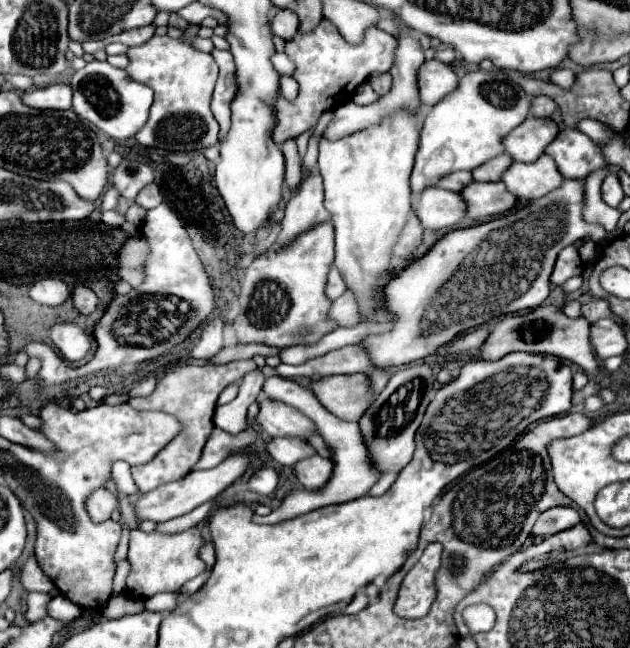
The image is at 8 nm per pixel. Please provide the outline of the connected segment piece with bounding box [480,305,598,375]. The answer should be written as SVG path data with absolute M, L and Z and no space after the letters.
M552 305L538 307L522 315L506 315L494 327L490 327L488 337L480 347L480 359L496 361L512 351L528 351L528 353L542 353L542 355L554 355L560 359L568 359L580 365L588 375L596 375L598 363L596 363L596 355L588 341L588 327L590 327L590 321L586 317L570 319Z

